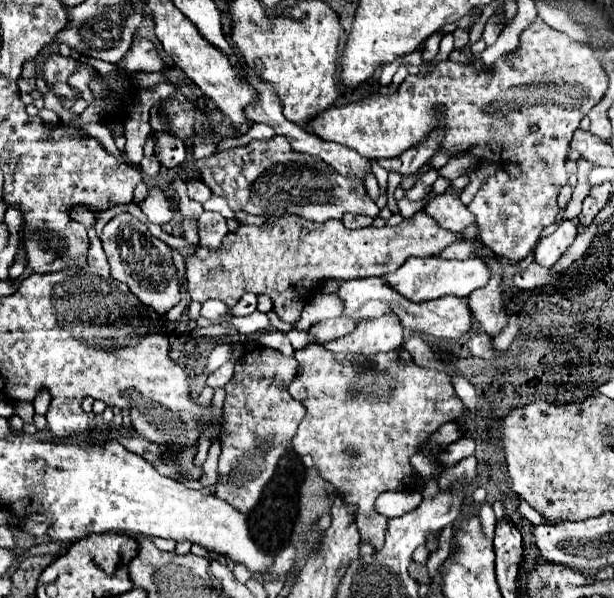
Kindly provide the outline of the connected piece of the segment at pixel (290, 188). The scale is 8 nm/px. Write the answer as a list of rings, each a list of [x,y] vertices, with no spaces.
[[[272,137],[266,141],[250,141],[244,147],[234,147],[220,151],[212,157],[194,159],[192,155],[180,165],[186,175],[198,173],[198,177],[212,189],[212,193],[226,197],[232,211],[246,211],[252,215],[302,215],[312,221],[342,219],[344,213],[358,213],[378,217],[380,207],[368,195],[360,179],[344,177],[336,173],[322,159],[306,157],[290,147],[282,137]]]

